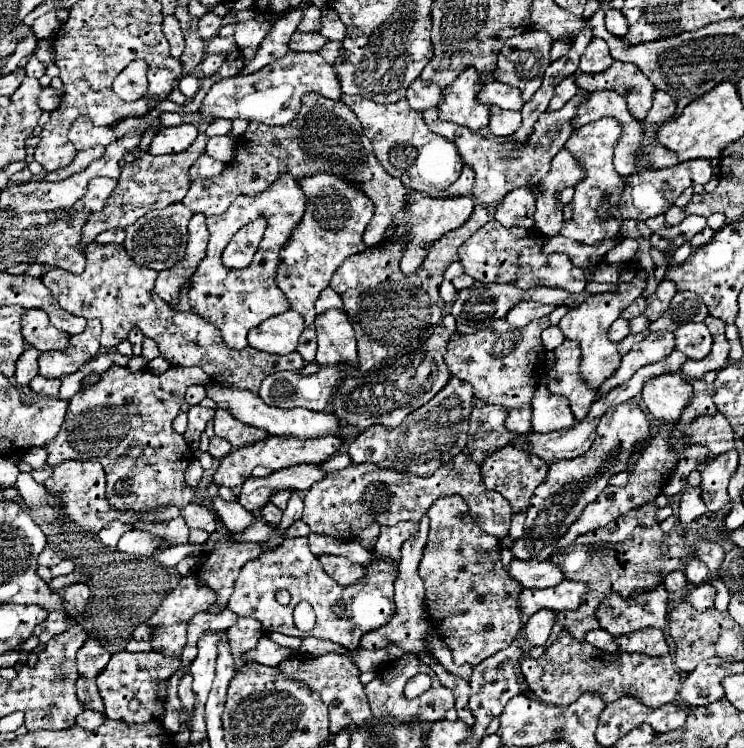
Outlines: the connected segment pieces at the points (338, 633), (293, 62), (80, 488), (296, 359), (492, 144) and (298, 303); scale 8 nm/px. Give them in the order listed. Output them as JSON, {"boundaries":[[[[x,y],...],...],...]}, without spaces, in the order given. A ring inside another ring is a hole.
{"boundaries":[[[[306,537],[286,539],[280,547],[267,550],[258,557],[248,561],[236,583],[234,593],[230,595],[228,609],[240,617],[254,617],[262,623],[265,632],[284,633],[292,637],[314,635],[318,639],[328,639],[340,643],[346,649],[356,649],[360,637],[368,631],[386,625],[394,617],[394,579],[398,577],[398,565],[392,559],[382,559],[382,555],[372,555],[368,573],[362,581],[340,587],[326,575],[318,557],[312,555]],[[288,589],[292,595],[290,605],[282,607],[276,601],[276,591]],[[300,601],[308,601],[316,611],[316,627],[308,633],[300,631],[292,621],[292,611]]],[[[288,51],[282,59],[276,59],[252,75],[236,75],[216,83],[202,99],[198,113],[214,119],[224,117],[260,121],[264,125],[286,125],[294,119],[294,115],[298,115],[304,93],[320,93],[334,101],[342,95],[334,67],[328,65],[320,53]]],[[[64,461],[62,465],[54,467],[52,477],[44,485],[50,495],[58,495],[64,503],[62,527],[58,527],[58,531],[44,531],[48,537],[48,547],[62,555],[62,559],[74,561],[76,571],[88,577],[86,585],[92,591],[80,625],[86,629],[86,633],[102,641],[112,655],[124,651],[132,639],[132,631],[154,615],[160,601],[178,585],[182,577],[174,567],[164,567],[154,559],[122,555],[116,553],[116,549],[108,549],[104,543],[100,543],[96,533],[108,521],[136,521],[142,517],[142,513],[118,511],[110,507],[104,495],[104,471],[98,461]]],[[[90,243],[88,245],[88,263],[82,275],[74,275],[68,273],[64,269],[50,269],[44,277],[42,283],[52,291],[52,297],[60,303],[60,307],[64,307],[68,313],[76,315],[76,317],[84,317],[84,319],[100,319],[102,321],[102,347],[104,349],[112,349],[116,347],[120,341],[124,341],[128,337],[128,333],[132,331],[132,327],[138,327],[142,331],[144,337],[154,339],[160,347],[160,353],[166,361],[170,361],[172,365],[196,365],[202,367],[204,373],[222,385],[234,385],[242,390],[250,390],[258,394],[260,383],[266,375],[274,373],[274,371],[300,371],[304,367],[304,361],[300,359],[300,355],[294,351],[290,355],[270,355],[252,347],[246,347],[242,351],[234,351],[230,347],[226,347],[222,343],[220,331],[218,327],[214,327],[212,323],[204,321],[202,317],[198,317],[192,311],[172,311],[168,307],[166,301],[162,301],[158,295],[154,295],[154,281],[156,281],[158,271],[148,269],[148,267],[140,267],[136,265],[124,251],[122,245],[98,245],[98,243]]],[[[578,91],[578,95],[570,103],[566,103],[560,111],[554,111],[554,113],[544,111],[540,115],[538,123],[534,125],[534,135],[530,137],[530,143],[526,143],[526,145],[504,143],[502,139],[484,139],[466,127],[440,121],[438,119],[438,107],[426,109],[424,117],[426,117],[426,125],[430,127],[430,131],[450,139],[458,147],[464,163],[474,167],[474,171],[476,171],[476,185],[472,189],[474,201],[484,203],[484,205],[492,205],[492,203],[502,201],[504,195],[510,193],[512,189],[524,187],[524,185],[528,185],[528,181],[538,183],[548,175],[552,157],[564,147],[564,143],[568,141],[568,137],[574,131],[570,119],[576,115],[576,107],[578,107],[578,103],[582,103],[582,99],[586,99],[586,95],[588,95],[586,91]]],[[[310,175],[310,179],[298,179],[298,185],[306,195],[306,215],[280,251],[276,285],[290,301],[290,309],[300,313],[306,321],[306,329],[300,335],[296,351],[306,363],[312,363],[316,357],[314,303],[322,289],[330,285],[330,277],[340,267],[340,263],[346,261],[350,255],[362,253],[366,249],[366,245],[362,243],[362,235],[374,215],[374,205],[370,203],[370,197],[362,195],[358,187],[350,187],[346,179],[338,179],[338,175]]]]}

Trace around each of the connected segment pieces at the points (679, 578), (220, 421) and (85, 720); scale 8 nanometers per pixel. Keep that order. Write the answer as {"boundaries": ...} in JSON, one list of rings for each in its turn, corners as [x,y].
{"boundaries":[[[[672,571],[664,577],[664,587],[668,593],[682,593],[686,591],[686,575],[682,571]]],[[[218,409],[214,415],[214,431],[218,437],[230,441],[234,447],[244,447],[244,445],[250,445],[268,437],[268,431],[240,423],[224,409]]],[[[84,711],[82,715],[78,715],[78,719],[76,719],[76,725],[80,725],[82,729],[86,729],[86,731],[94,731],[98,725],[102,725],[104,721],[102,721],[104,717],[102,715],[98,715],[96,711]]]]}

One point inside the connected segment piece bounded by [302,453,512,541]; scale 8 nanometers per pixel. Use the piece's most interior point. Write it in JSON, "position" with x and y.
{"position":[344,503]}

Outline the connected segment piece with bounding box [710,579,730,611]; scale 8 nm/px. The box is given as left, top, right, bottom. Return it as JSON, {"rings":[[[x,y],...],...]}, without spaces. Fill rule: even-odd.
{"rings":[[[710,579],[710,583],[714,583],[714,589],[716,589],[716,609],[722,611],[722,609],[728,609],[728,589],[726,585],[720,581],[720,579]]]}

